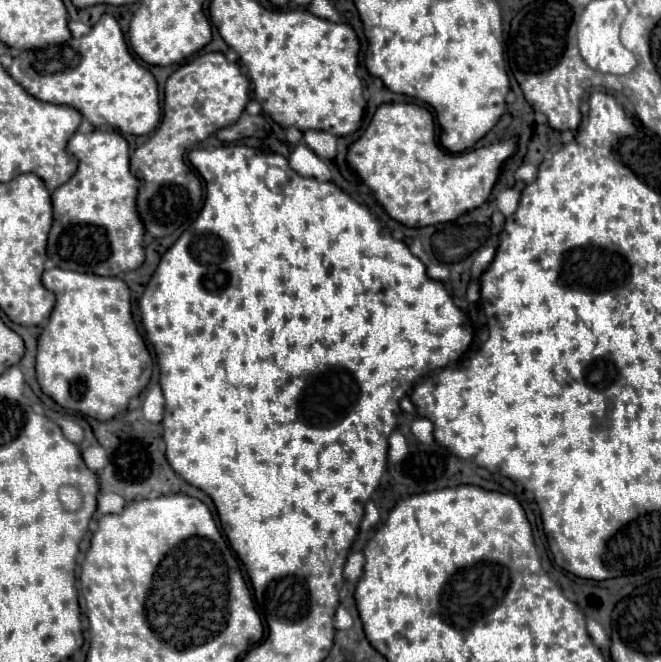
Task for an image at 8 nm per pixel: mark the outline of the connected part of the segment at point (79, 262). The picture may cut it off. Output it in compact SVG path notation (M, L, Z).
M94 130L88 134L76 132L68 144L66 152L78 158L76 174L62 186L52 192L52 208L54 222L48 234L48 258L64 270L74 272L90 272L98 276L118 276L120 272L128 272L138 268L144 262L144 226L140 226L140 218L136 218L136 190L138 180L130 174L130 152L128 142L114 130Z

